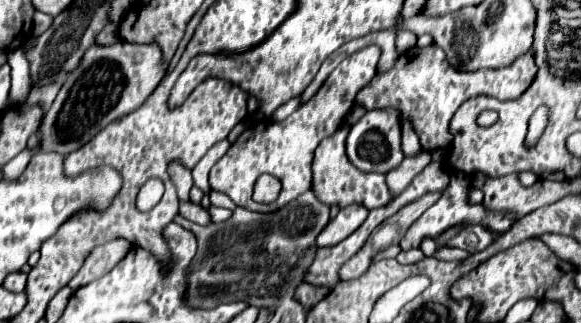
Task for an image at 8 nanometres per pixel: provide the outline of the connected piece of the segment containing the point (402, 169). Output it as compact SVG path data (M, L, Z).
M424 150L420 156L416 156L416 158L406 158L394 172L386 174L386 184L388 184L390 194L392 194L392 196L398 196L430 160L432 160L430 152Z

